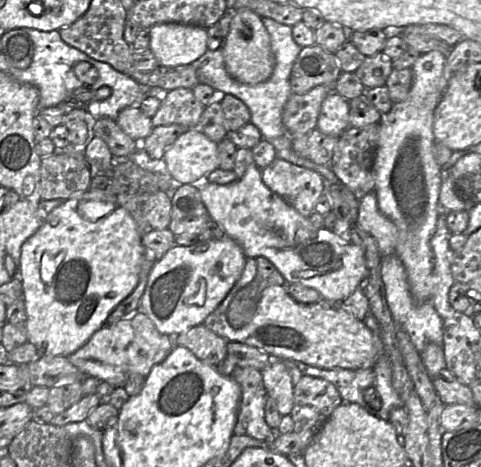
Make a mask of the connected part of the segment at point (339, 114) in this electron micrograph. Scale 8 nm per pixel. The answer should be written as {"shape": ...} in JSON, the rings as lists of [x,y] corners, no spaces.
{"shape":[[[332,91],[323,101],[316,129],[326,135],[340,136],[348,127],[349,101]]]}

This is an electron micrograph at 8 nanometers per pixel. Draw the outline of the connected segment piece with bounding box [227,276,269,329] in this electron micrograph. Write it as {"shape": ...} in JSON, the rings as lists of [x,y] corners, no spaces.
{"shape":[[[257,276],[234,296],[227,312],[228,322],[234,329],[244,327],[252,320],[262,293],[268,285],[264,277]]]}

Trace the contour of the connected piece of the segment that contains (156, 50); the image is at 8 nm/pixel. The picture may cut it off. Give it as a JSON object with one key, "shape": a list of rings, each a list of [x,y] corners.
{"shape":[[[161,23],[149,28],[150,49],[161,66],[191,64],[208,50],[208,31],[182,23]]]}

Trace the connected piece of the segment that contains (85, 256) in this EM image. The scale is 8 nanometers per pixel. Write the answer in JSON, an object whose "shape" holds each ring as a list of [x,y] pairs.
{"shape":[[[88,189],[78,196],[66,199],[48,214],[44,214],[44,221],[40,228],[22,244],[20,257],[28,342],[37,348],[40,356],[68,357],[82,347],[98,329],[105,325],[109,314],[121,301],[130,295],[139,281],[140,271],[146,256],[146,248],[142,243],[142,238],[137,224],[129,211],[119,204],[114,195],[105,194],[98,189]]]}

